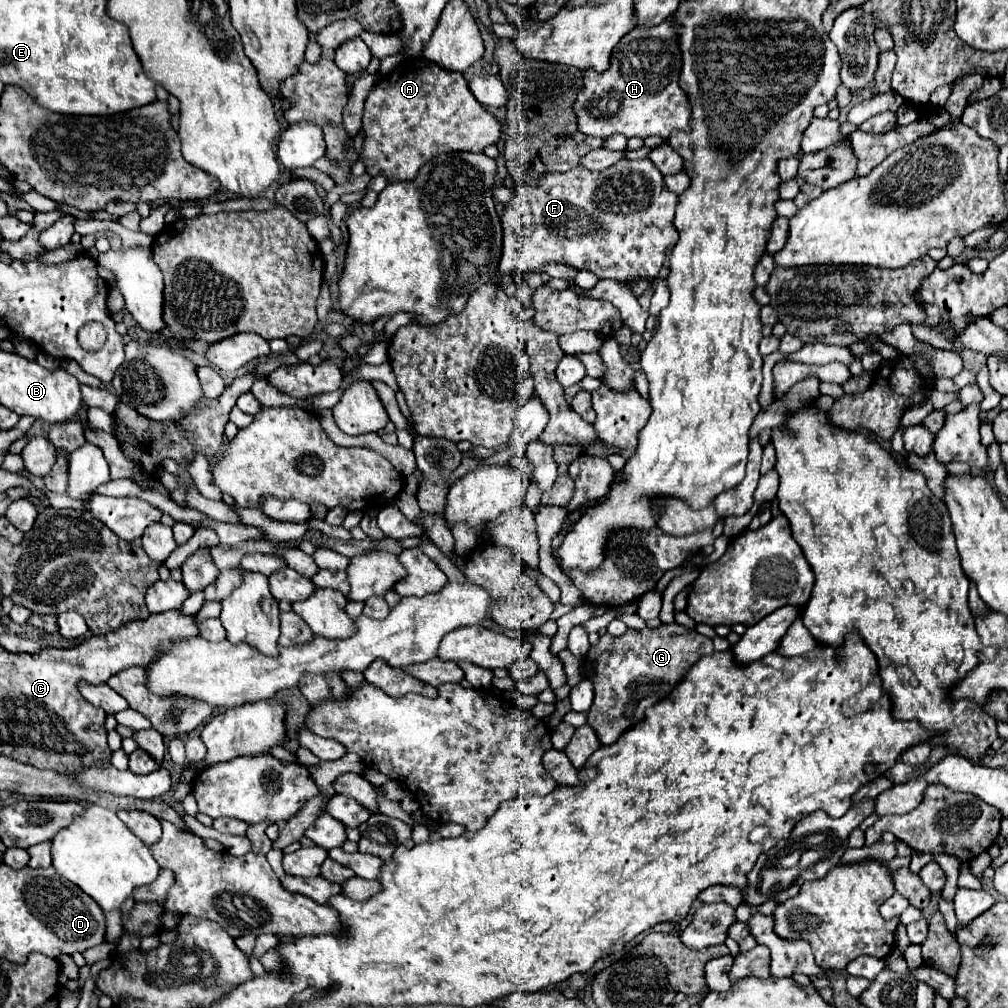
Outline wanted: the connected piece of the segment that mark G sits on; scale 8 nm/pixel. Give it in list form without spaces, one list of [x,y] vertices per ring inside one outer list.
[[[677,623],[641,631],[627,629],[621,637],[613,637],[609,633],[601,635],[597,645],[591,645],[583,661],[583,673],[595,689],[593,705],[587,711],[587,723],[595,729],[601,745],[611,745],[623,731],[637,725],[643,719],[645,707],[667,697],[673,685],[681,681],[683,673],[699,661],[699,657],[709,653],[713,653],[709,637]]]

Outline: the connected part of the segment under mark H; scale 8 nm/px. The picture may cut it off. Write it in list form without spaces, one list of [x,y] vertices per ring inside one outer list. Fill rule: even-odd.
[[[669,19],[651,29],[631,29],[615,45],[611,65],[605,73],[585,71],[583,87],[573,103],[579,131],[601,139],[613,133],[641,139],[661,135],[667,139],[675,129],[689,129],[689,99],[677,85],[679,71],[681,51],[677,45],[677,27]]]

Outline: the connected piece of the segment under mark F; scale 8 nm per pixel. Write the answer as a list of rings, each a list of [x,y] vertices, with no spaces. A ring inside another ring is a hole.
[[[621,159],[605,171],[589,171],[579,165],[567,173],[545,173],[537,185],[517,183],[515,199],[505,205],[501,217],[503,255],[497,275],[535,271],[545,263],[567,263],[579,271],[591,271],[599,279],[615,279],[621,283],[631,283],[637,277],[655,279],[665,263],[667,249],[677,241],[677,233],[673,235],[675,205],[677,195],[667,191],[661,171],[649,159]]]

